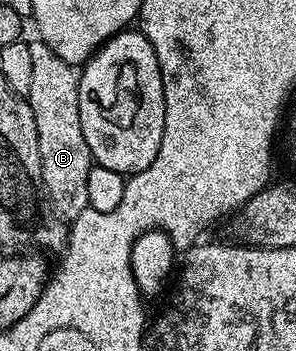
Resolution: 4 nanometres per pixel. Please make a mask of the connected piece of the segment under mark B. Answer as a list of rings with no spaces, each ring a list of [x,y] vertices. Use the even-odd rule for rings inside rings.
[[[42,41],[29,42],[29,54],[33,78],[25,98],[33,109],[33,121],[37,121],[43,189],[50,206],[64,220],[70,221],[76,219],[92,202],[93,160],[89,145],[85,145],[85,133],[81,133],[79,71],[76,64],[61,61],[61,57],[57,57],[57,53],[53,53],[53,49],[49,49],[49,45]]]

